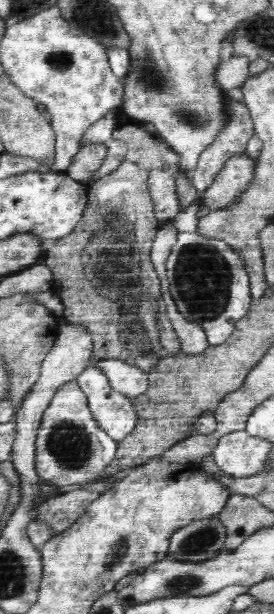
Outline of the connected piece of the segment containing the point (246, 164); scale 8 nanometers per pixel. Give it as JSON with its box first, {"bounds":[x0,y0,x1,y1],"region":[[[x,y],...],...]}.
{"bounds":[200,153,256,211],"region":[[[246,153],[232,156],[224,164],[220,175],[216,176],[211,188],[200,195],[200,204],[210,211],[234,204],[237,196],[251,183],[255,162],[256,159],[251,159]]]}

